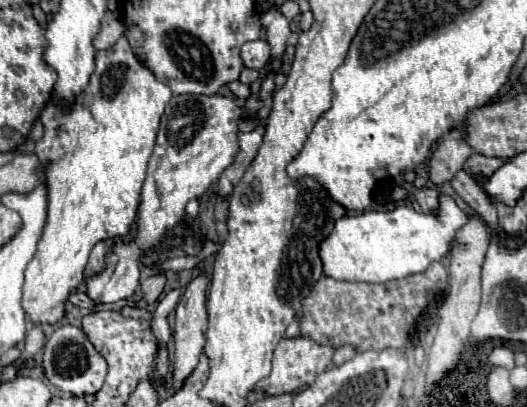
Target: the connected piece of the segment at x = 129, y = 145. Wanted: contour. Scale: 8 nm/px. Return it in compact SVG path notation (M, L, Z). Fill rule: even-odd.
M123 35L111 49L95 53L95 71L89 85L73 103L47 103L41 113L45 135L35 143L35 153L45 165L43 181L47 185L47 223L37 245L35 257L25 269L23 309L33 323L57 323L63 317L63 307L69 293L83 281L89 251L97 241L127 235L135 221L139 195L145 181L147 161L153 153L157 129L165 105L173 97L169 85L157 77L137 59L127 37Z

